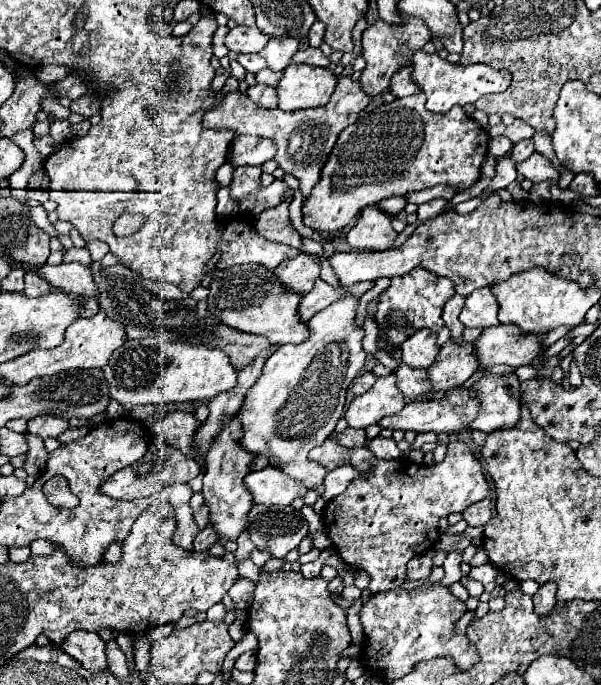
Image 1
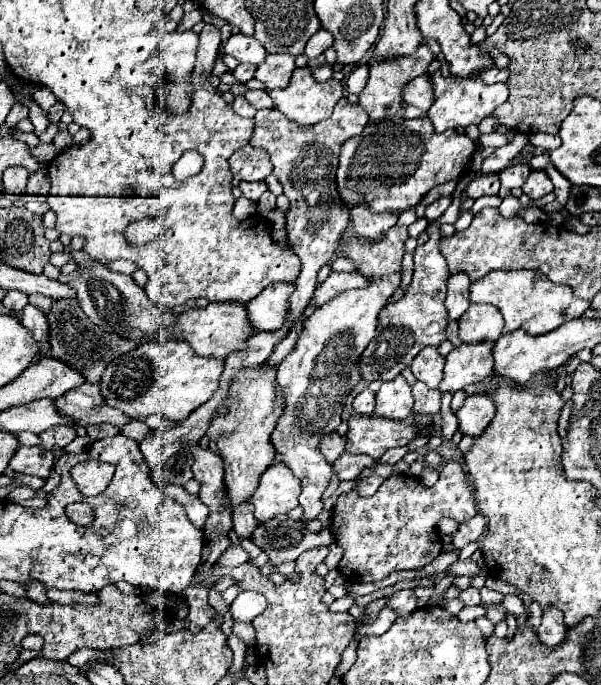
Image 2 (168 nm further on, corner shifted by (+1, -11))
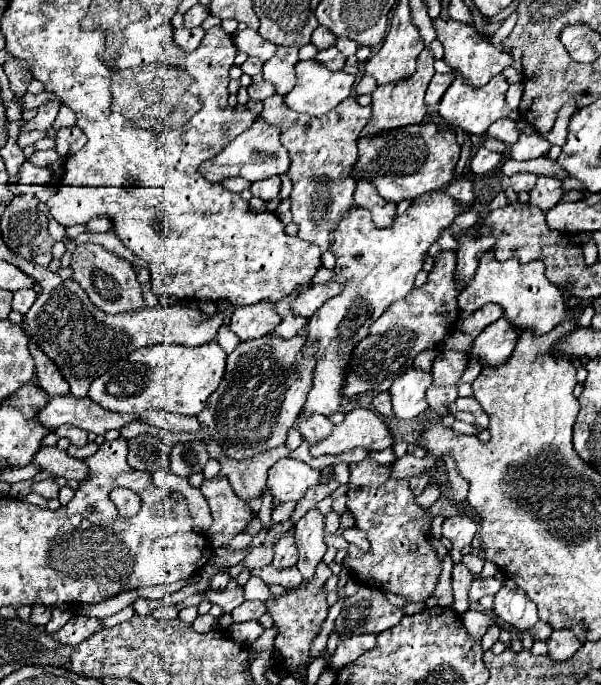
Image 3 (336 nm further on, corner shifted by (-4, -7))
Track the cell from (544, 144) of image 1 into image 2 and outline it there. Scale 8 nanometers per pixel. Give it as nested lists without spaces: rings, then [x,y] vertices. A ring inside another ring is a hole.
[[[532,134],[530,136],[530,144],[542,146],[546,150],[554,150],[554,148],[558,148],[562,144],[562,140],[556,134]]]

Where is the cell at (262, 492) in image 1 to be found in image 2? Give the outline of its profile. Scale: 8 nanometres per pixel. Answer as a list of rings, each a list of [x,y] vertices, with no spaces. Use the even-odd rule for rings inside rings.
[[[272,464],[260,476],[260,486],[252,494],[256,520],[264,522],[274,518],[276,514],[284,514],[296,508],[300,488],[300,480],[292,476],[292,470],[286,464]]]

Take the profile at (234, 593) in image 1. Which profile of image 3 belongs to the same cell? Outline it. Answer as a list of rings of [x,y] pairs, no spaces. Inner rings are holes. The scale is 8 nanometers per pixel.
[[[247,600],[241,606],[237,606],[231,616],[235,622],[247,622],[247,620],[259,620],[265,614],[265,602],[261,600]]]

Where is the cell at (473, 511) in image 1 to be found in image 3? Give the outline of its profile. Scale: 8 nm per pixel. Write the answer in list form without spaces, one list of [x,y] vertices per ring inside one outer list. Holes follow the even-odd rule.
[[[467,514],[447,518],[443,522],[443,536],[453,542],[451,552],[459,554],[465,546],[469,546],[471,540],[473,540],[473,536],[475,536],[475,532],[479,530],[479,524],[481,522],[477,518],[467,516]]]

